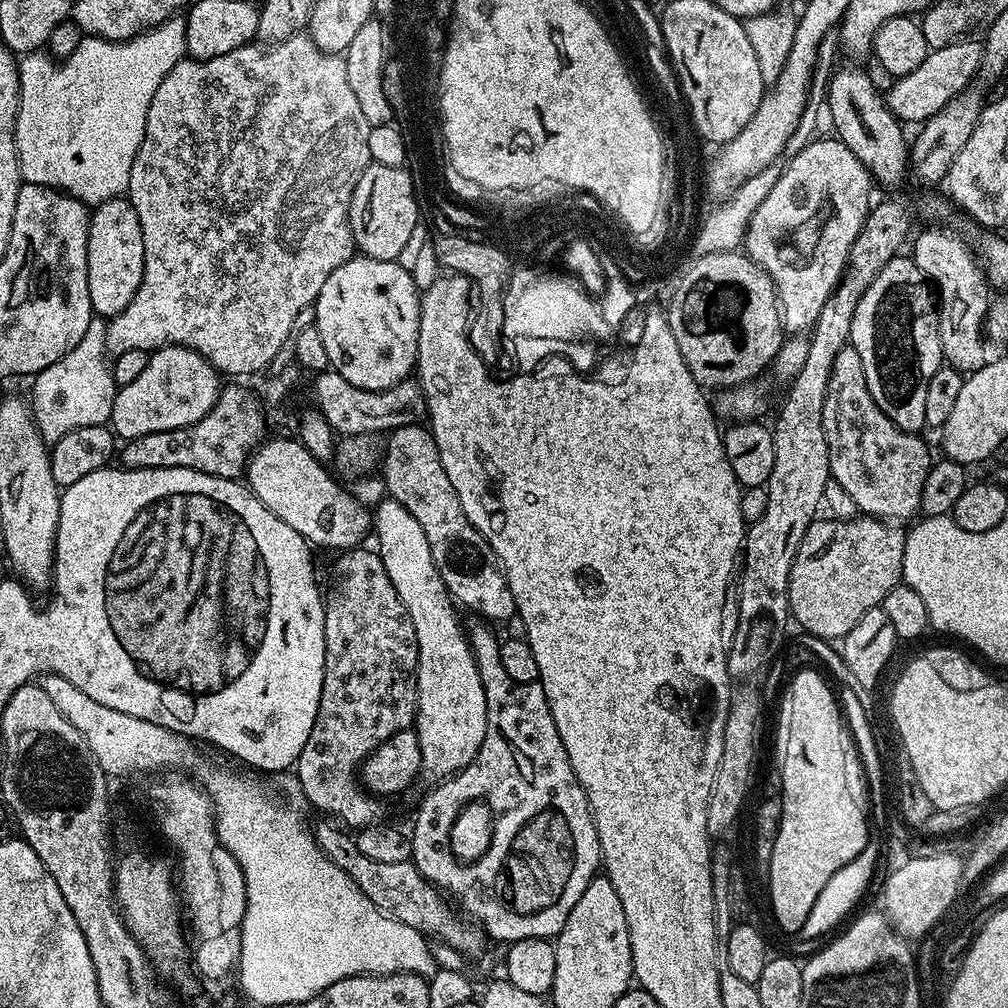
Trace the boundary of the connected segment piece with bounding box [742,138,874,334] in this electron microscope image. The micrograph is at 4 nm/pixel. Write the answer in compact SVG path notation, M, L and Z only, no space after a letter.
M813 138L805 148L791 153L792 161L781 167L774 190L766 194L762 206L758 206L758 210L754 210L748 219L742 245L747 256L766 270L774 282L776 301L780 304L780 323L788 334L807 333L816 323L822 306L826 306L826 298L830 298L836 289L848 261L850 246L854 246L854 238L858 238L873 203L874 181L868 168L858 162L858 158L854 158L854 154L850 154L850 150L846 150L838 138L820 139Z

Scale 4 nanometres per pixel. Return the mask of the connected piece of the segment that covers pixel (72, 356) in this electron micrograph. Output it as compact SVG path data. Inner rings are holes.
M93 315L90 326L86 326L86 334L82 334L82 339L78 341L78 346L58 358L54 366L46 366L46 370L36 373L31 381L32 419L36 421L45 444L56 444L58 438L70 434L70 430L108 424L111 421L112 399L116 397L118 385L112 377L110 353L106 346L107 329L108 320Z

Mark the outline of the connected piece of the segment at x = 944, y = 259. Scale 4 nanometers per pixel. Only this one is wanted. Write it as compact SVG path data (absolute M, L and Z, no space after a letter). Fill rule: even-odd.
M928 226L911 245L910 259L924 272L938 293L940 337L945 361L959 372L977 372L990 359L986 343L986 321L990 307L990 285L984 269L963 235L955 236L944 226Z

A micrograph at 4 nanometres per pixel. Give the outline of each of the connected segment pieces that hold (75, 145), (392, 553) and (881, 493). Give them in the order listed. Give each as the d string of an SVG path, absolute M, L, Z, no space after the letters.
M173 18L162 22L151 32L135 36L133 40L99 40L97 36L84 38L81 44L69 57L57 62L43 51L29 52L19 61L20 66L20 105L18 106L18 122L16 123L16 153L20 159L20 179L25 184L41 184L67 192L86 206L95 206L107 200L119 200L128 191L130 182L130 166L134 166L134 158L138 154L138 146L142 146L142 138L146 134L146 114L150 114L150 102L154 102L154 93L162 86L162 78L174 70L174 66L185 59L186 26L183 19Z
M384 498L374 508L374 532L380 543L378 551L382 566L386 566L386 574L390 574L394 590L398 590L398 598L402 598L402 606L406 606L410 622L414 622L414 634L418 634L414 731L422 750L420 766L425 777L433 776L433 781L443 782L463 770L476 757L482 746L482 738L486 738L486 690L482 690L482 678L478 678L478 666L468 644L465 625L460 625L461 613L448 592L448 587L442 582L442 574L438 574L438 566L434 566L434 554L430 554L430 542L426 542L426 534L422 526L418 526L418 518L414 518L414 514L410 514L410 510L402 506L402 502Z
M850 346L838 350L838 358L834 358L830 382L826 382L826 400L822 402L822 430L826 434L831 479L836 480L842 490L846 490L848 503L853 509L859 510L863 515L889 522L911 521L920 512L922 490L926 486L934 456L928 453L923 435L896 428L894 422L890 422L890 418L882 414L878 402L874 402L870 394L870 386L866 386L866 369L862 367L862 358L858 355L858 350Z

